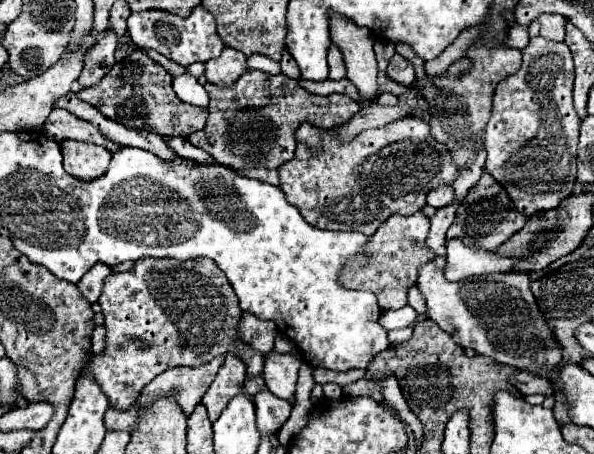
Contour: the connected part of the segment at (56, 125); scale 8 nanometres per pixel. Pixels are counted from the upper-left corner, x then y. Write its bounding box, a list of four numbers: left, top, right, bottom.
[44,108,120,150]

